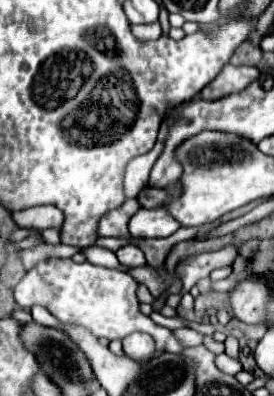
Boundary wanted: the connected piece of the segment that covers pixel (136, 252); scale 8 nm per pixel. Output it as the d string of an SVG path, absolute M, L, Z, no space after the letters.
M127 245L127 247L121 247L117 253L117 259L121 261L121 265L125 267L139 267L139 265L145 265L145 255L139 247L135 245Z

